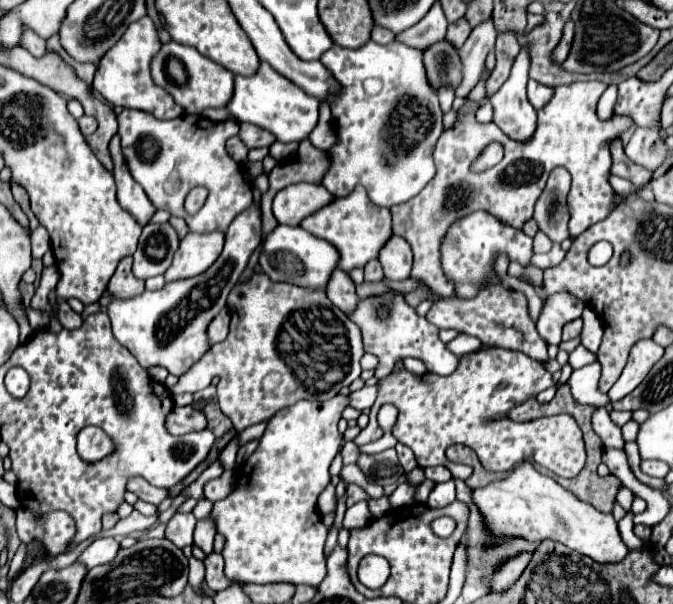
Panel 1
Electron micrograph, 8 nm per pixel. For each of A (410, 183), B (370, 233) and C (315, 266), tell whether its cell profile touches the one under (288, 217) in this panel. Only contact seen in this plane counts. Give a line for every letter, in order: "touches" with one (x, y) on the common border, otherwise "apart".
A: touches (328, 190)
B: touches (318, 210)
C: touches (289, 225)

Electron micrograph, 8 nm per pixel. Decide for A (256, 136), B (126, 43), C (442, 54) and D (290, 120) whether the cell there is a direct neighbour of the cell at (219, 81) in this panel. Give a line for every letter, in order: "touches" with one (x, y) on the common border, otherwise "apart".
A: apart
B: touches (160, 85)
C: apart
D: touches (232, 92)

